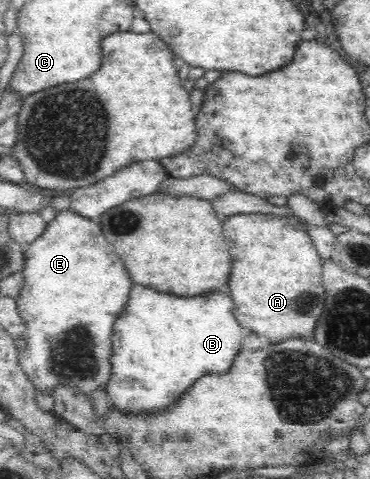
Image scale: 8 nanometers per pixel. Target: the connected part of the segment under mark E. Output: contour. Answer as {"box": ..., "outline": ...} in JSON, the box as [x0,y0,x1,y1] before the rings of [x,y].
{"box":[17,209,133,400],"outline":[[[71,209],[57,213],[56,217],[51,223],[46,225],[45,232],[36,240],[24,249],[25,266],[22,270],[24,274],[24,285],[17,297],[17,309],[19,310],[22,320],[26,326],[27,348],[19,354],[18,364],[23,370],[25,377],[30,381],[32,388],[36,394],[47,394],[53,396],[55,390],[59,386],[68,387],[70,390],[76,390],[79,394],[84,395],[86,399],[93,400],[93,395],[103,389],[109,379],[111,379],[111,362],[112,354],[112,336],[113,327],[117,317],[123,313],[126,303],[129,301],[131,289],[133,289],[133,282],[129,278],[129,274],[125,270],[125,264],[117,256],[114,247],[109,244],[105,238],[99,221],[89,220],[81,217],[81,215],[73,214]]]}

